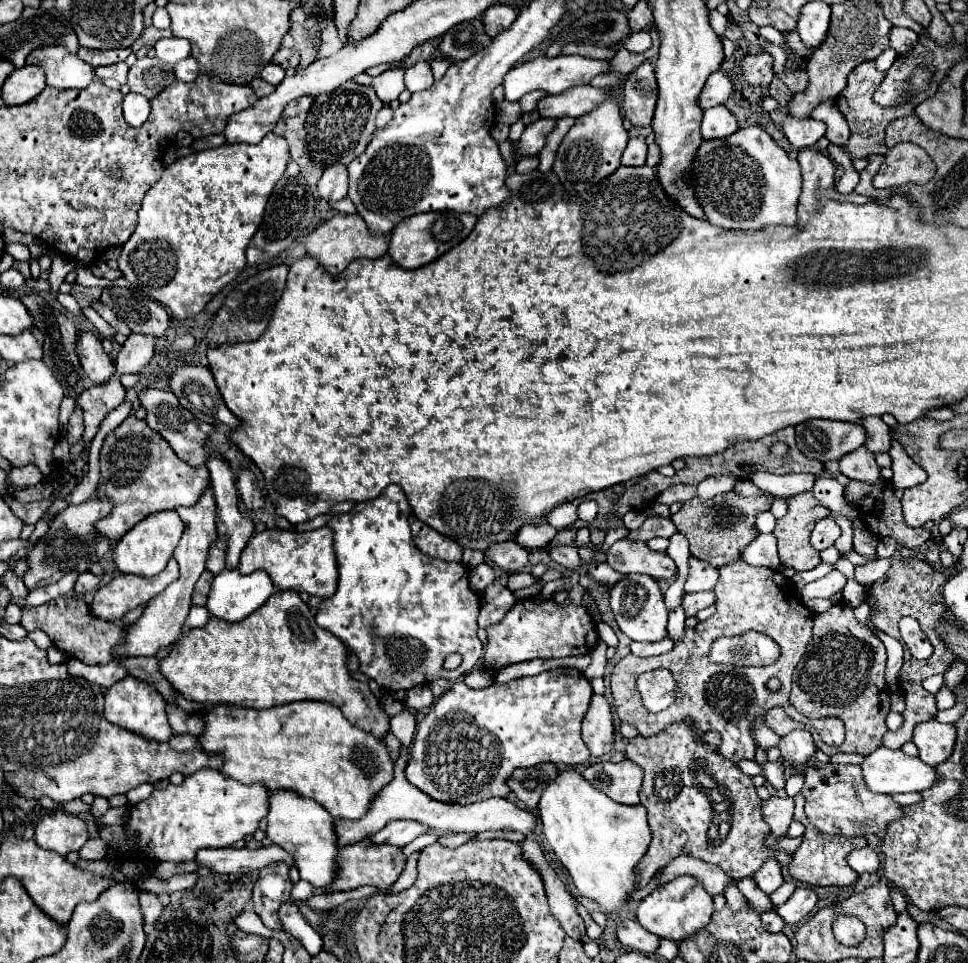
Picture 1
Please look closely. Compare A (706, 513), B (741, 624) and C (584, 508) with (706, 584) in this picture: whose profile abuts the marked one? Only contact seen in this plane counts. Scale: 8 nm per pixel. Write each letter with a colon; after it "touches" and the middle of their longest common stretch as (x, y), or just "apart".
A: touches (706, 561)
B: touches (717, 579)
C: apart

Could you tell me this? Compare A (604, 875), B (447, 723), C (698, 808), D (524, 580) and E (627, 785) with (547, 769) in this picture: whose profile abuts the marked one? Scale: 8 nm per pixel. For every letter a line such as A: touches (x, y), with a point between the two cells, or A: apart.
A: touches (546, 788)
B: touches (525, 767)
C: apart
D: apart
E: apart

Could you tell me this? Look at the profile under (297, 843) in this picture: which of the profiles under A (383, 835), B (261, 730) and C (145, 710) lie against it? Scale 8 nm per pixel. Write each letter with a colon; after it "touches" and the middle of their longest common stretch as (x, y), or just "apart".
A: apart
B: touches (307, 798)
C: apart

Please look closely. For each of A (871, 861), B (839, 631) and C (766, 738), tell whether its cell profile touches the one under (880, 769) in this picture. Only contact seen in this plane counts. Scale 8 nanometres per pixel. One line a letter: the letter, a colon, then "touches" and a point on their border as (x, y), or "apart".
A: apart
B: touches (873, 751)
C: apart

